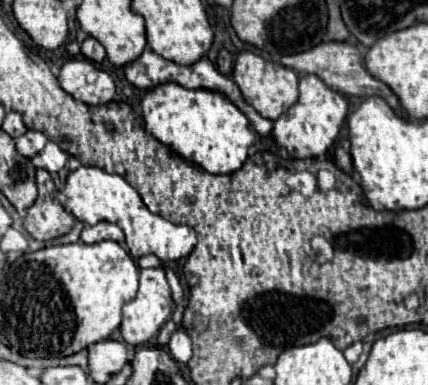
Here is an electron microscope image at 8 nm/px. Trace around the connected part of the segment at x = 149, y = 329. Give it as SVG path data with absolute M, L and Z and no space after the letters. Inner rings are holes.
M147 268L139 274L139 292L133 302L129 302L123 310L123 322L121 322L121 336L127 344L139 346L149 342L153 336L159 334L161 326L171 318L173 314L173 298L171 288L167 282L165 268Z

